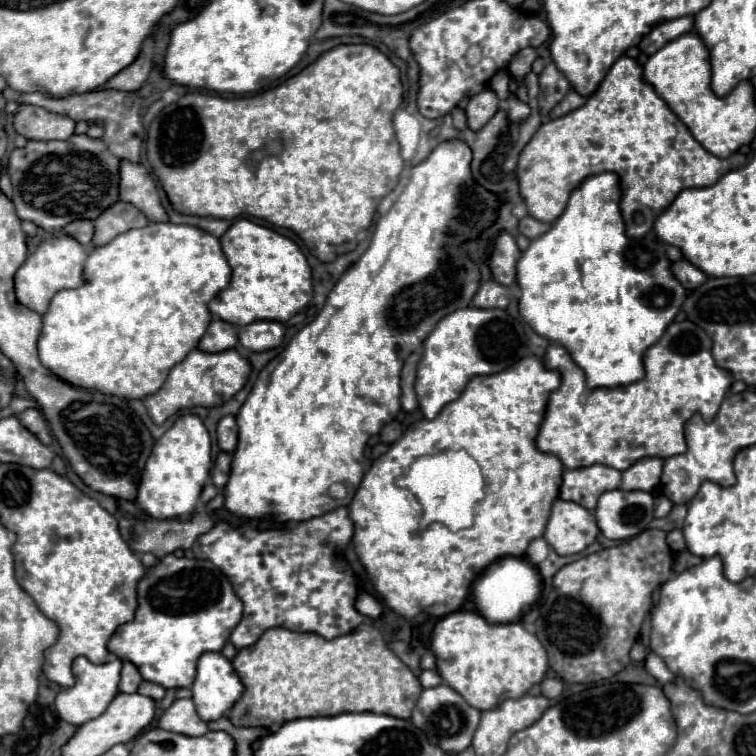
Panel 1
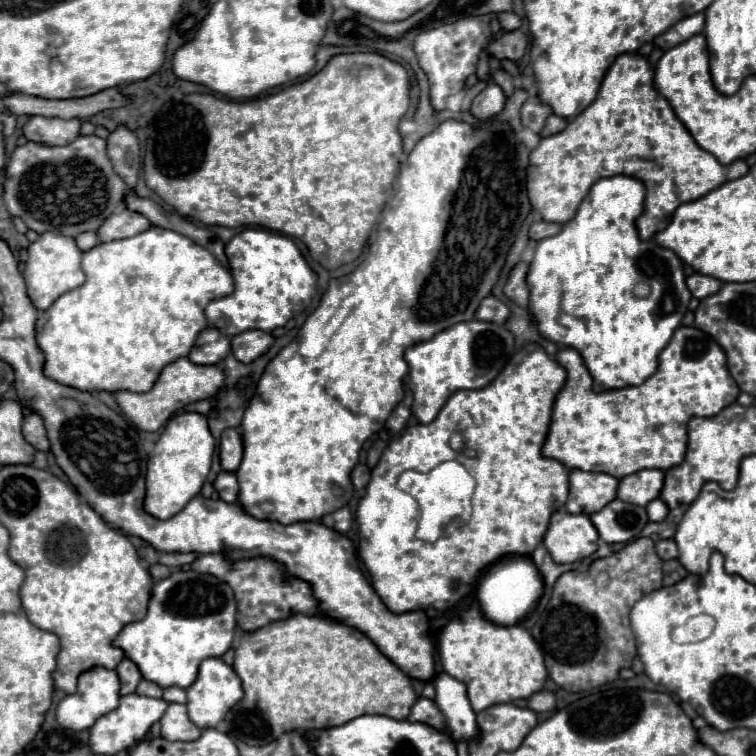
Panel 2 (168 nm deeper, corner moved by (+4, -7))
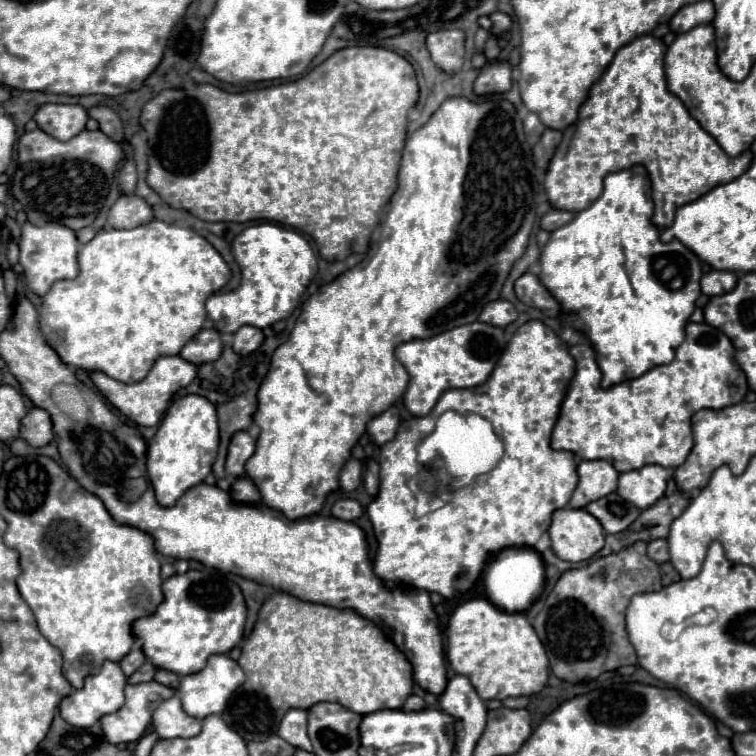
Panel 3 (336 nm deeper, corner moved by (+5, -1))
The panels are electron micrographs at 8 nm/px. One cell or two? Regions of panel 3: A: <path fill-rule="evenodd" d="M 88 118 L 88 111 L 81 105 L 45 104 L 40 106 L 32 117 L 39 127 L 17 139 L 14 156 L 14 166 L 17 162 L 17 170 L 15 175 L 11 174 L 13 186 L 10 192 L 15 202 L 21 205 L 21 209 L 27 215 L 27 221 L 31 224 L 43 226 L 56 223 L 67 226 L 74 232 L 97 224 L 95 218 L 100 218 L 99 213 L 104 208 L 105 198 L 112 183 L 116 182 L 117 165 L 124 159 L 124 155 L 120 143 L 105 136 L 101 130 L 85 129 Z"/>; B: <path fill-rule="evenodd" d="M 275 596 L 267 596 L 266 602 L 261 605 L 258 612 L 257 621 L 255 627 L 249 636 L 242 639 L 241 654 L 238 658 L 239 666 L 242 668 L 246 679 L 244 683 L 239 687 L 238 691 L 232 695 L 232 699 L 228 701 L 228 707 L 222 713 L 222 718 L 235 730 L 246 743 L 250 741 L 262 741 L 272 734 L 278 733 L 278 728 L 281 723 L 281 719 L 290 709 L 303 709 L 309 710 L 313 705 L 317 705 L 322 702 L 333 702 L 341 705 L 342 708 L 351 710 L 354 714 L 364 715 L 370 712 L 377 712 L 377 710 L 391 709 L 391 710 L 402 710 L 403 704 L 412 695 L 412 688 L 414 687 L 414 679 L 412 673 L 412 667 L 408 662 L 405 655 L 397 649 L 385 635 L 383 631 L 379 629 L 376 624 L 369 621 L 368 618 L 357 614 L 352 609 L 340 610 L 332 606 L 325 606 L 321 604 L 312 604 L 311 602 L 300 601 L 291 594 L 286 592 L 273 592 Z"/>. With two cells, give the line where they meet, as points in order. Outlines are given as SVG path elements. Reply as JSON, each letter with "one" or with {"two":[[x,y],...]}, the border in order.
{"A":{"two":[[38,128],[59,140],[68,139],[84,129]]},"B":"one"}

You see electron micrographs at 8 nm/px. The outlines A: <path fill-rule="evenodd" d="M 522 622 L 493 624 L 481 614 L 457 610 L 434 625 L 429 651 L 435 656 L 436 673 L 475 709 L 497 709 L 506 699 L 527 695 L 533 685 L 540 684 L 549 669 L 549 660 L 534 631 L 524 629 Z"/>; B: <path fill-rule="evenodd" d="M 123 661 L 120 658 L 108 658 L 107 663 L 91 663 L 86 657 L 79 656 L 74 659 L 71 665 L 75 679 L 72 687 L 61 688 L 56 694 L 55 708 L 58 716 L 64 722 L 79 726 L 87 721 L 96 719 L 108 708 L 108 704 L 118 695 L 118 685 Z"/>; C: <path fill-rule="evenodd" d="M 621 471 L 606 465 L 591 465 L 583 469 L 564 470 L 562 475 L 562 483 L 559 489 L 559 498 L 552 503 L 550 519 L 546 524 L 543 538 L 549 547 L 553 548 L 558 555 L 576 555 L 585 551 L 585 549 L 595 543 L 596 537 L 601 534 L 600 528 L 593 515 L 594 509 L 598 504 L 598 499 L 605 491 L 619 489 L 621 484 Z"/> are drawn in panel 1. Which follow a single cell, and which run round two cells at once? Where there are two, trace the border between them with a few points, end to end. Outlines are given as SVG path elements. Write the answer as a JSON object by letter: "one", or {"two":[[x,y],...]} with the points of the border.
{"A":"one","B":"one","C":{"two":[[559,498],[577,502],[592,512]]}}

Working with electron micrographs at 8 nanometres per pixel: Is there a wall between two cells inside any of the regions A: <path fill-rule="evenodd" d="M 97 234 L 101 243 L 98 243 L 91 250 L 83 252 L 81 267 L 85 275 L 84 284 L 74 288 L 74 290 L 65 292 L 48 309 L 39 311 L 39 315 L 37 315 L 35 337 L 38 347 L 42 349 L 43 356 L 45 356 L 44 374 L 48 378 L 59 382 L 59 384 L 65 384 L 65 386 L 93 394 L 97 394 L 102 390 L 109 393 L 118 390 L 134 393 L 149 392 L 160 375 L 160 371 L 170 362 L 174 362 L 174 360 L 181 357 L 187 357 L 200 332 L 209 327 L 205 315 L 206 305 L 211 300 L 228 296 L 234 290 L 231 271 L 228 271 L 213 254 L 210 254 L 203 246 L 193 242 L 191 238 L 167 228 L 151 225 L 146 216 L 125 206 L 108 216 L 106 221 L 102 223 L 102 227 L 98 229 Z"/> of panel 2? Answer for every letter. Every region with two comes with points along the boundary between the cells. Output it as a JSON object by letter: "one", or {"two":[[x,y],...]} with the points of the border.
{"A":{"two":[[151,226],[135,235],[111,239],[101,243]]}}

